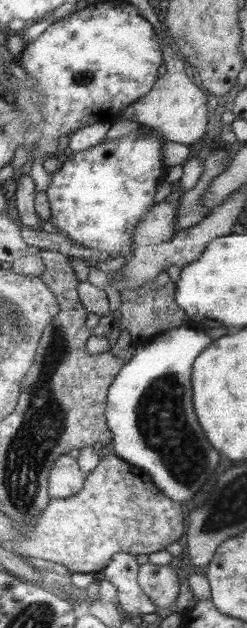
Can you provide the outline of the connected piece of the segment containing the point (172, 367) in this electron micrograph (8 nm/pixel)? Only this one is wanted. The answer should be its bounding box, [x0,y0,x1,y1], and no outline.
[106,324,220,504]

